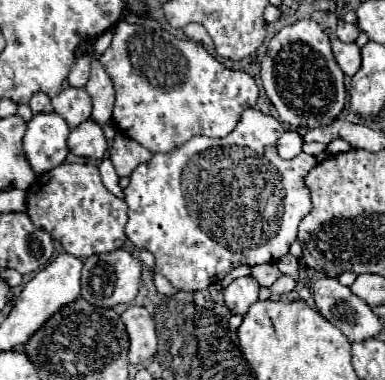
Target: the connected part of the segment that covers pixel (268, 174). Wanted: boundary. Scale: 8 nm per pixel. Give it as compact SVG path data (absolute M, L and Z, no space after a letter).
M245 109L241 113L241 119L237 123L237 127L223 139L211 139L211 137L193 137L187 143L183 143L181 147L175 147L169 153L155 153L151 161L141 163L135 167L135 171L131 173L131 181L125 187L125 203L129 205L129 221L125 227L125 235L127 239L137 247L137 249L147 249L155 255L157 261L157 269L169 279L169 283L179 289L179 291L199 291L199 289L207 289L211 283L219 281L221 277L225 277L229 271L233 271L239 265L261 265L261 263L275 263L279 261L283 255L289 253L291 243L297 239L297 225L299 221L311 211L311 197L309 197L309 189L303 183L303 177L307 175L307 171L311 167L317 165L317 159L313 155L307 157L297 157L297 159L281 159L275 143L281 137L283 125L271 117L271 115L263 115L257 109Z

